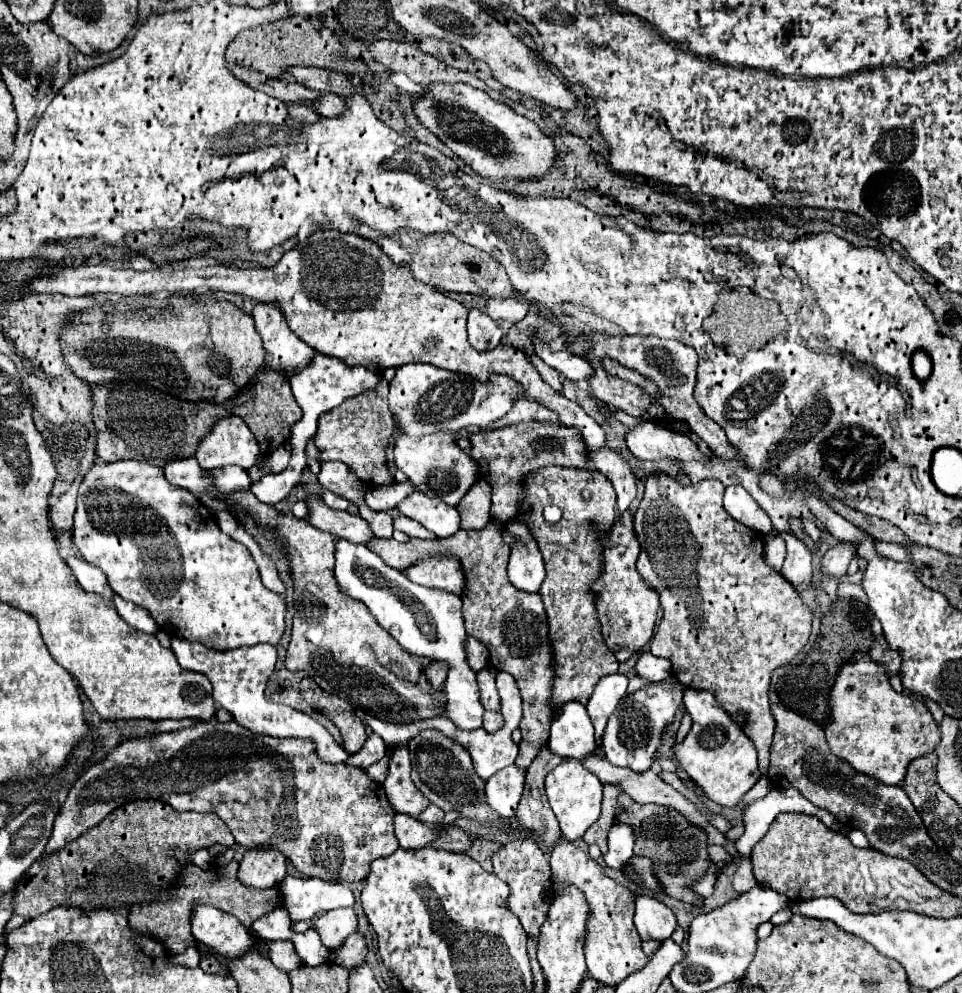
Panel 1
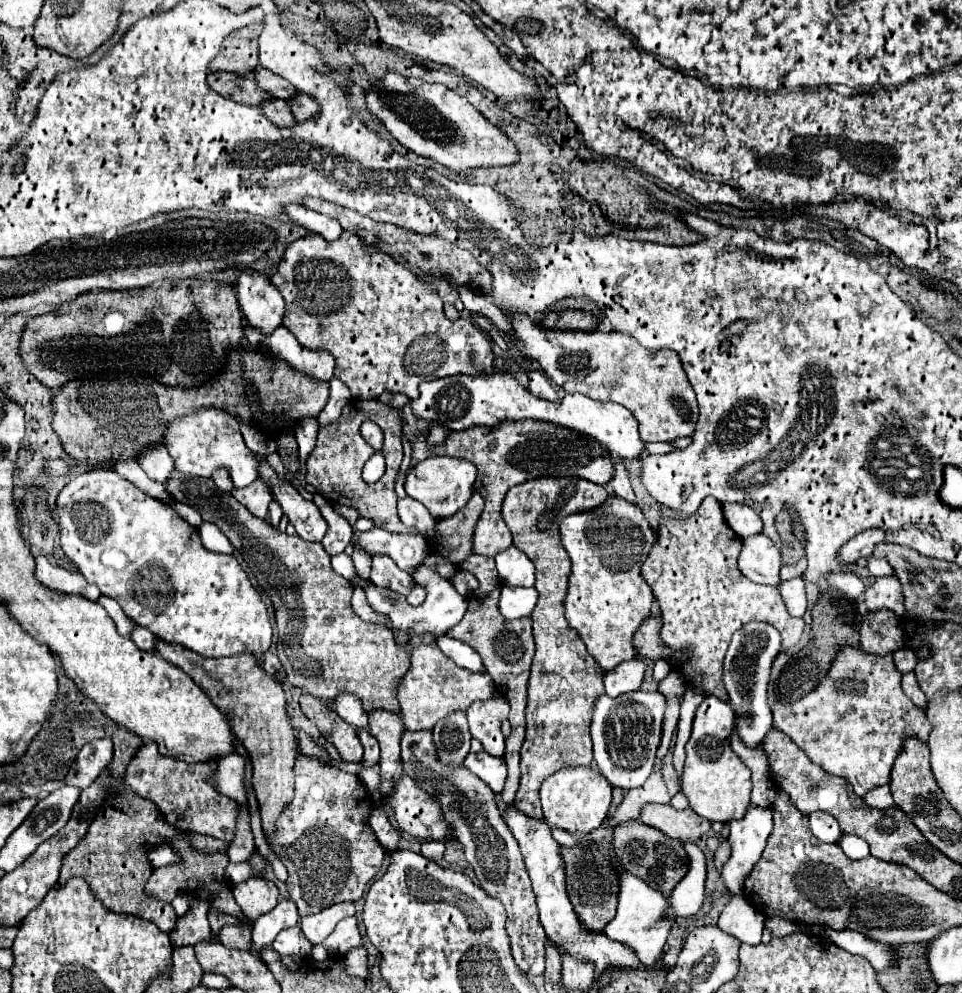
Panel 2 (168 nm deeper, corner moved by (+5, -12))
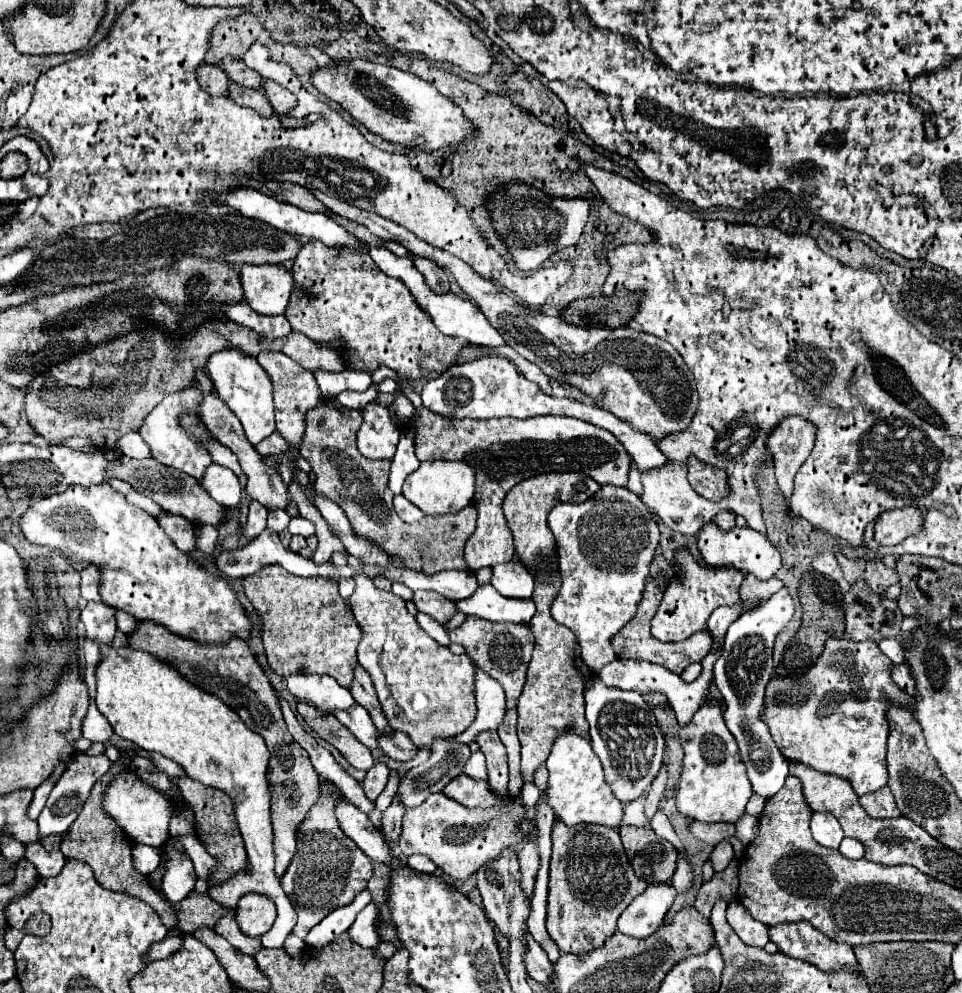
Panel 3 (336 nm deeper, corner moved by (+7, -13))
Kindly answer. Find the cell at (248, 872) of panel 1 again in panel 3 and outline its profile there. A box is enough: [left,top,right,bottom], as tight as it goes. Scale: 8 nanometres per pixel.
[235,894,275,938]

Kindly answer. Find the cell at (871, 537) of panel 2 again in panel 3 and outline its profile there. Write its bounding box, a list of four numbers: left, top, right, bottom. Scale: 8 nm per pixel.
[875,506,925,546]

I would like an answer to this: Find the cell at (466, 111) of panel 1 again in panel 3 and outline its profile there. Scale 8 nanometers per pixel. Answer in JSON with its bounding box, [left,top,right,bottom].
[311,58,473,150]

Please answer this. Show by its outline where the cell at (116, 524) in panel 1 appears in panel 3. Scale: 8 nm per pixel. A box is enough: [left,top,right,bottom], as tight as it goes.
[19,484,251,644]

